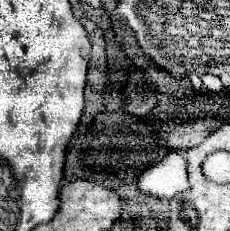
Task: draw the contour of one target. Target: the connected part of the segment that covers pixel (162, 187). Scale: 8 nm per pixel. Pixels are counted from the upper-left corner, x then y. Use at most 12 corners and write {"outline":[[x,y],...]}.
{"outline":[[177,152],[147,168],[137,186],[161,200],[187,192]]}

